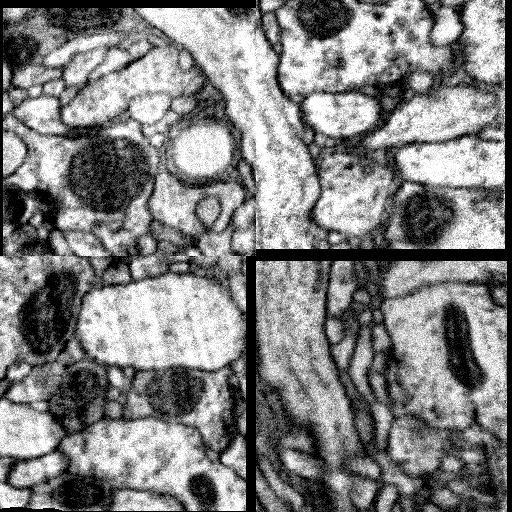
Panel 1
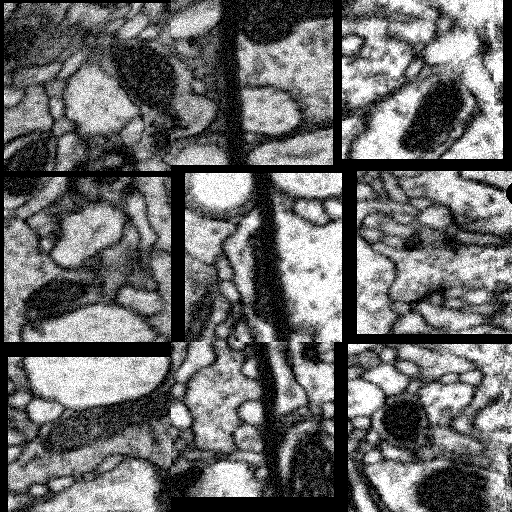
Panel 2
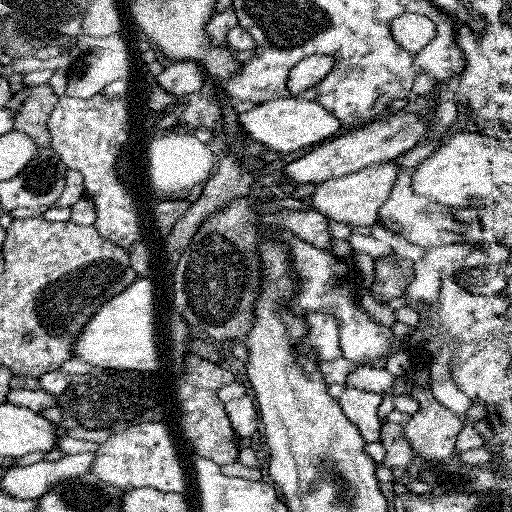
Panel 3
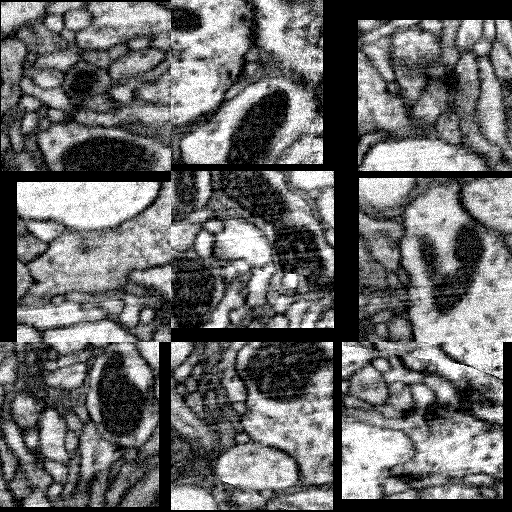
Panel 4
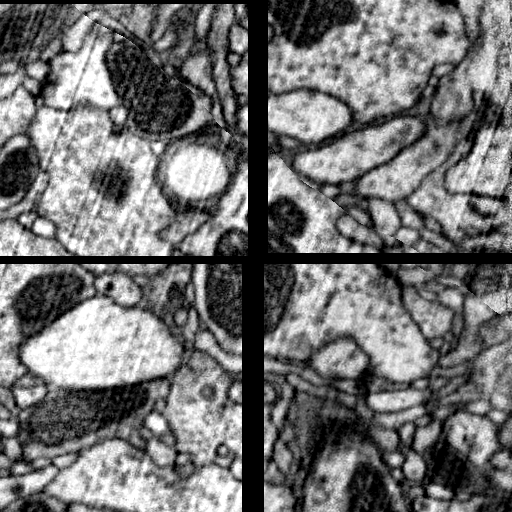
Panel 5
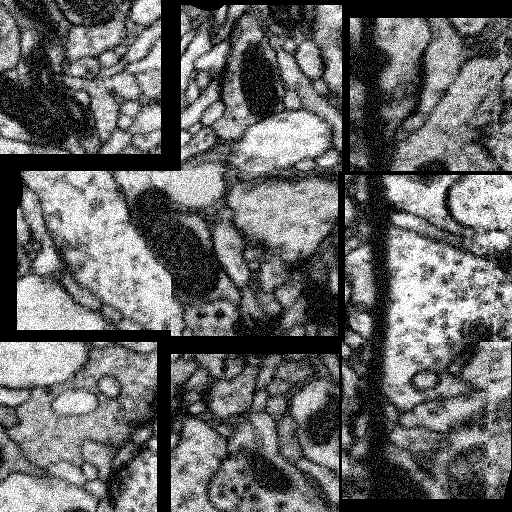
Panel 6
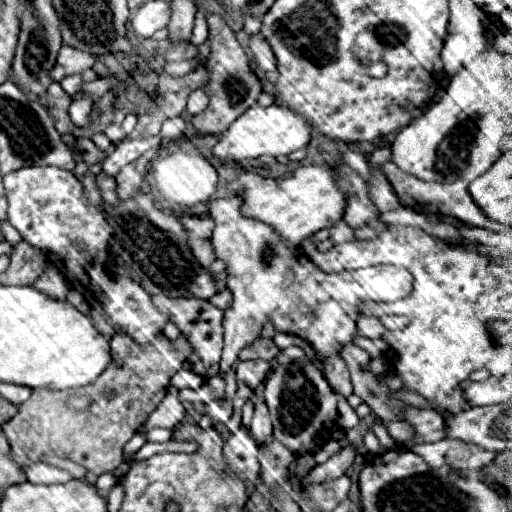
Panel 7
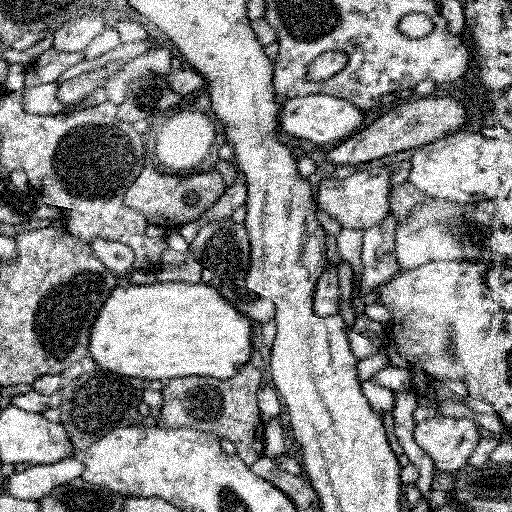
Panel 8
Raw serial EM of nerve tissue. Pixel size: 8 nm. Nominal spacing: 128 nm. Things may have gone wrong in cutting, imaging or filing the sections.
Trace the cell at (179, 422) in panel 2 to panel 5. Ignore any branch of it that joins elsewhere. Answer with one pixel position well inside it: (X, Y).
(156, 423)

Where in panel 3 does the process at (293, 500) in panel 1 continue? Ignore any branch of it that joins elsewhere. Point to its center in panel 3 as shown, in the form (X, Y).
(242, 412)

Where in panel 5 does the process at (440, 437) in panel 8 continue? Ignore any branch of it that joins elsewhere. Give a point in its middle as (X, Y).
(472, 435)

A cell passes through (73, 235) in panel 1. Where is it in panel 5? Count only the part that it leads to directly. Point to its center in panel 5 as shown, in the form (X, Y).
(120, 286)

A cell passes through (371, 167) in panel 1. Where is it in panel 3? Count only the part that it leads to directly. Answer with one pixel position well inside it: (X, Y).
(354, 200)

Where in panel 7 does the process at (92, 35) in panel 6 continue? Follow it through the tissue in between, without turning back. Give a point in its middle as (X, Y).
(70, 61)

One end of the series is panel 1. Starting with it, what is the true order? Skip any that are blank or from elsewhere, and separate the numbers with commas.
1, 8, 3, 5, 2, 4, 7, 6

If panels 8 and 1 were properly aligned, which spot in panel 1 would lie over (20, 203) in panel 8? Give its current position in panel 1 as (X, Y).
(9, 204)

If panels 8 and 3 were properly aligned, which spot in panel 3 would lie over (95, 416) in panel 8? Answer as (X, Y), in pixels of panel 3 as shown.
(114, 412)

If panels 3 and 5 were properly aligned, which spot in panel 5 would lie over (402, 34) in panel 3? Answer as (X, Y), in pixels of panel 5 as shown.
(419, 25)

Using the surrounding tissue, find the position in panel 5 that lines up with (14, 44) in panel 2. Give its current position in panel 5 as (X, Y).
(3, 39)

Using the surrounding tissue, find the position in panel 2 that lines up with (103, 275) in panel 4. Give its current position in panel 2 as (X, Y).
(97, 461)

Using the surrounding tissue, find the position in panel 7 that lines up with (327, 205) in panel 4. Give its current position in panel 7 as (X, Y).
(176, 50)

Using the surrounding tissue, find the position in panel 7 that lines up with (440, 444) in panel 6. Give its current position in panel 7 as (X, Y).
(468, 456)

